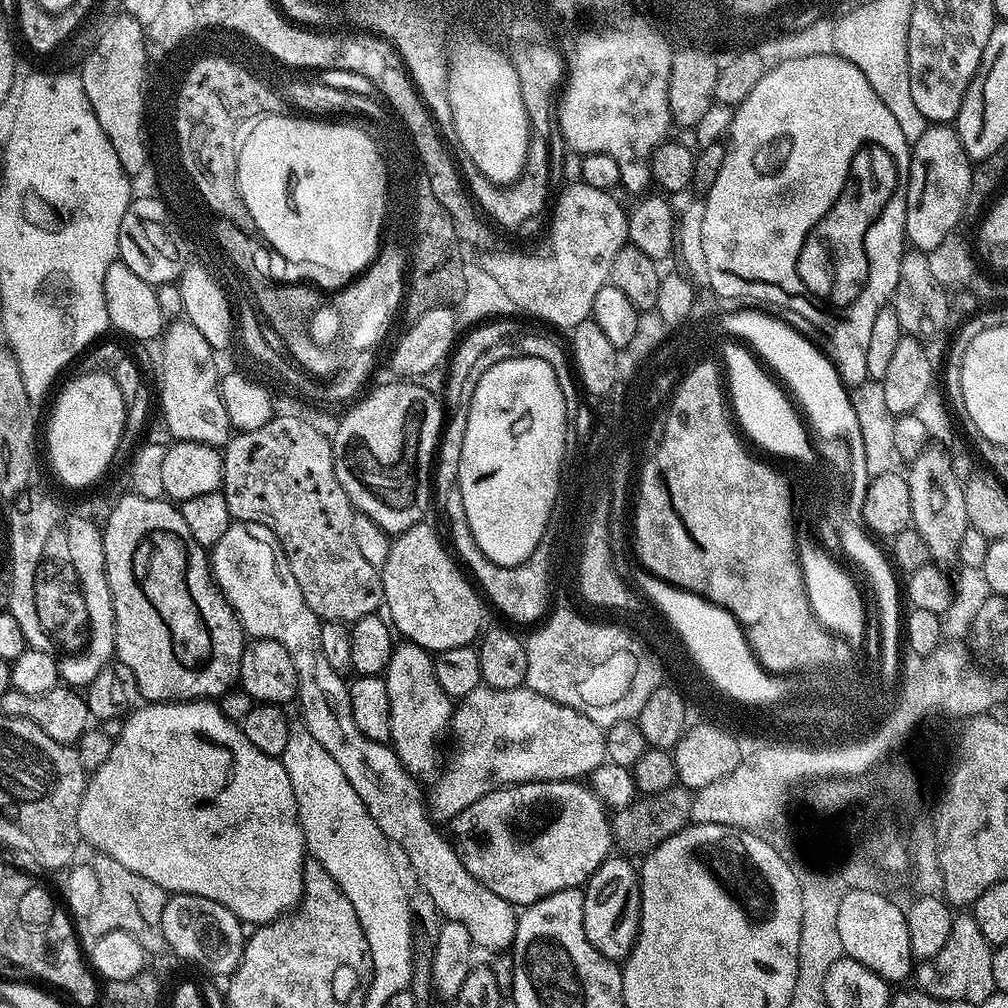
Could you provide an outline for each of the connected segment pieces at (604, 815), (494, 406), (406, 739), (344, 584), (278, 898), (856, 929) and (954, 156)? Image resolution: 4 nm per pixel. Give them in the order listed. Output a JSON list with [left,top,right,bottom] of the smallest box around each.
[[454,780,614,906],[455,355,570,568],[382,642,454,774],[222,414,384,622],[78,698,306,926],[838,890,914,982],[904,124,973,253]]

